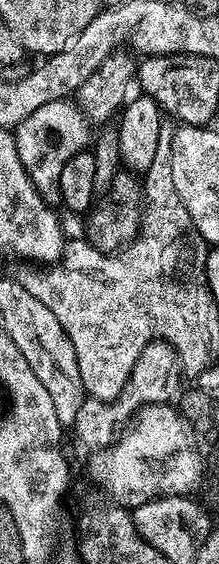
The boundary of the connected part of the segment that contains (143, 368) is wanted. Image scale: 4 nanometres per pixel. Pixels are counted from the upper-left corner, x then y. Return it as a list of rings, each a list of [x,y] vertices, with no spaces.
[[[151,345],[146,347],[136,361],[136,365],[130,371],[128,381],[124,389],[115,399],[86,398],[84,405],[80,407],[80,413],[72,424],[74,435],[87,447],[87,452],[93,453],[101,447],[113,442],[129,424],[135,412],[149,403],[170,403],[179,398],[183,390],[184,372],[182,362],[184,357],[180,349],[169,345]]]

